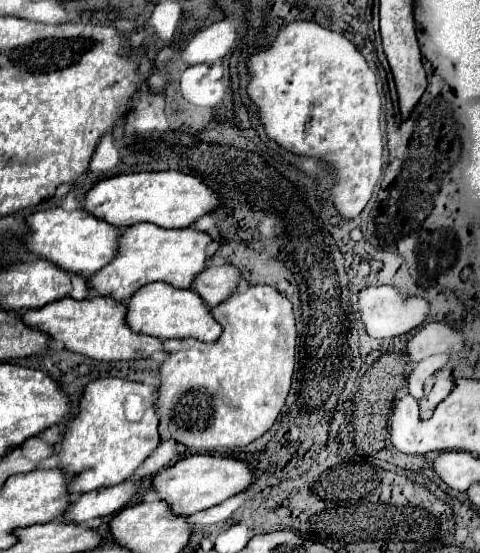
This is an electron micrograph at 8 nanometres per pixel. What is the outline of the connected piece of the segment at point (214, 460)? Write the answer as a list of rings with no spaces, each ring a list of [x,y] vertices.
[[[193,454],[187,458],[177,460],[167,470],[161,470],[155,474],[151,486],[159,500],[165,500],[171,506],[173,514],[189,516],[201,510],[207,510],[215,504],[221,504],[223,500],[243,492],[253,482],[253,472],[247,468],[247,464],[225,458],[225,456],[209,456],[209,454]]]

